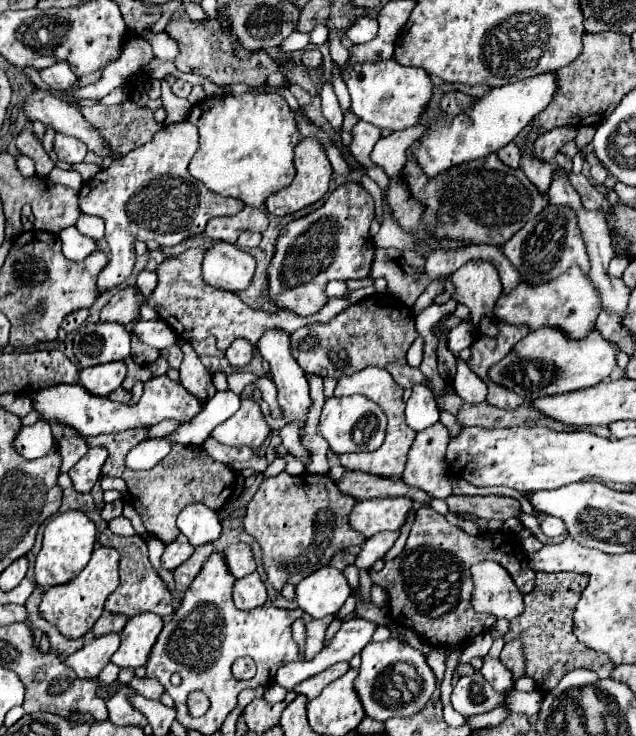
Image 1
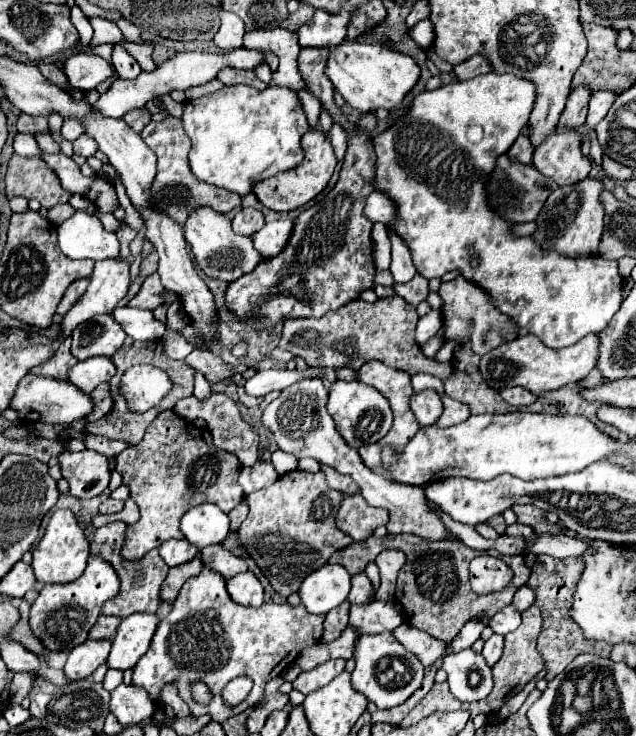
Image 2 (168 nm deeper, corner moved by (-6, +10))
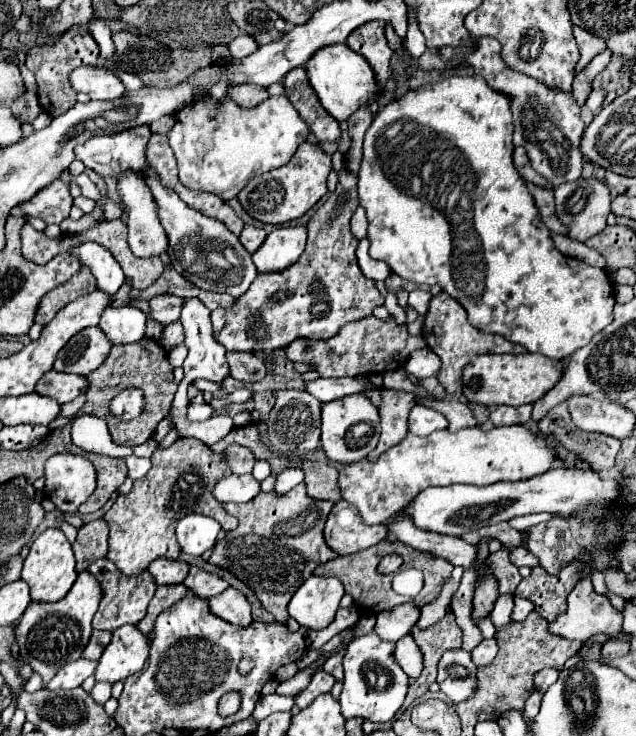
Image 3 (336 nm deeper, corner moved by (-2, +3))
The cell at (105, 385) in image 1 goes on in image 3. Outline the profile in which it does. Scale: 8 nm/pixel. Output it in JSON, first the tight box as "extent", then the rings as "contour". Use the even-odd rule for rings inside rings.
{"extent":[35,371,89,403],"contour":[[[49,371],[45,373],[35,391],[47,397],[53,397],[59,403],[69,403],[79,395],[85,395],[85,389],[89,387],[87,377],[81,375],[67,375],[67,373],[57,373],[57,371]]]}

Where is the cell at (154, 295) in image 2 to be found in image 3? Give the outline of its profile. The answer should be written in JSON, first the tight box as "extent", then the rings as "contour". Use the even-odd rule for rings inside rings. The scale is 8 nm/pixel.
{"extent":[149,295,181,325],"contour":[[[155,295],[149,299],[149,315],[153,319],[157,319],[159,323],[163,325],[169,325],[173,321],[179,319],[179,313],[181,313],[181,301],[179,297],[173,297],[173,295]]]}

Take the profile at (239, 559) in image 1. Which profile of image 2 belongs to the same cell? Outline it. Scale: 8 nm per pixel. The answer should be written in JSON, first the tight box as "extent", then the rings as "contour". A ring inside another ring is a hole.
{"extent":[199,544,247,580],"contour":[[[219,544],[217,546],[207,546],[205,550],[199,550],[201,554],[201,562],[211,568],[213,572],[221,574],[225,580],[233,578],[235,574],[241,574],[241,572],[247,572],[247,564],[245,560],[233,556],[231,552],[227,552],[225,548],[221,548]]]}

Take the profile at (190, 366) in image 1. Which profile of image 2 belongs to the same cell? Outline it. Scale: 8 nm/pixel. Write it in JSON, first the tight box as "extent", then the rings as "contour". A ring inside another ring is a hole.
{"extent":[173,394,259,466],"contour":[[[211,394],[207,400],[199,402],[197,398],[189,396],[189,398],[183,398],[181,402],[177,402],[177,406],[173,408],[181,418],[185,420],[195,420],[195,418],[203,418],[207,422],[207,428],[211,430],[213,434],[213,442],[217,448],[225,450],[225,452],[231,452],[239,458],[239,462],[243,466],[253,466],[257,460],[259,460],[259,434],[251,428],[249,422],[243,420],[237,404],[225,396],[225,394]]]}

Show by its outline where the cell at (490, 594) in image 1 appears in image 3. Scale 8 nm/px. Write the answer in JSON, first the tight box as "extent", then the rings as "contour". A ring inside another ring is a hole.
{"extent":[513,599,533,621],"contour":[[[515,599],[515,607],[513,607],[513,621],[525,621],[525,617],[533,611],[533,605],[529,603],[529,599]]]}

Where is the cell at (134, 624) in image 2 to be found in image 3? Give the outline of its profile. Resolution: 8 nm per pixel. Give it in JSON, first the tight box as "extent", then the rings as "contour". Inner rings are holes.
{"extent":[95,625,151,683],"contour":[[[135,625],[115,629],[111,643],[105,647],[99,659],[95,679],[115,683],[141,671],[149,657],[149,641],[151,639]]]}

